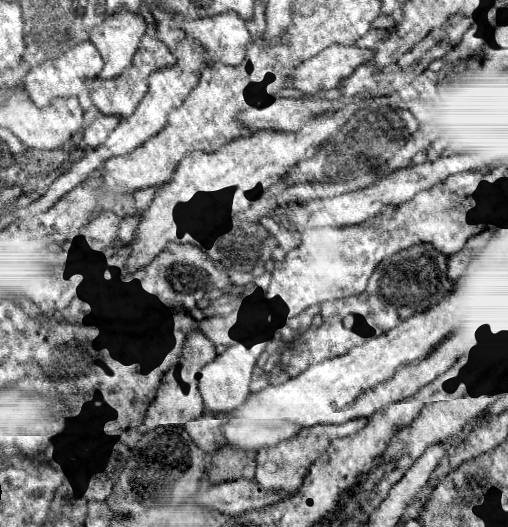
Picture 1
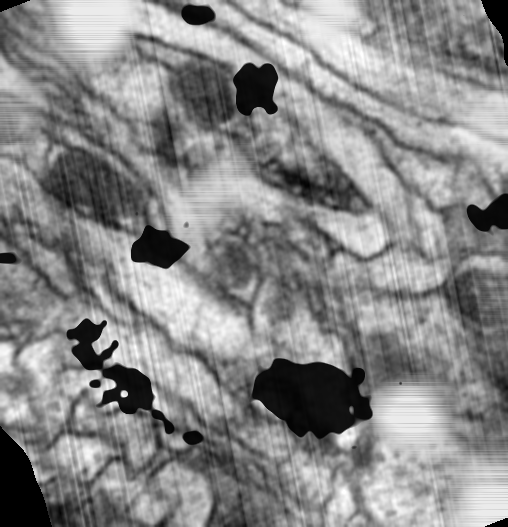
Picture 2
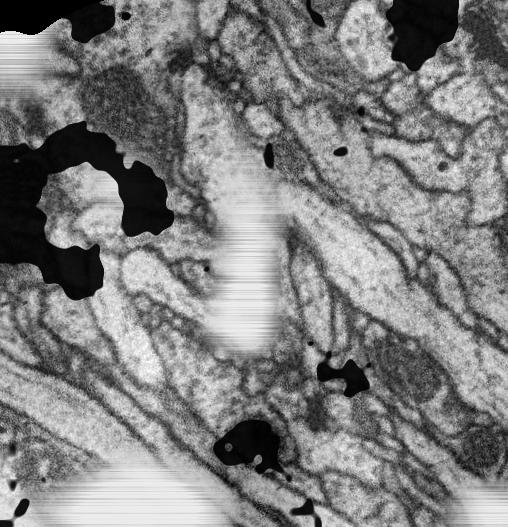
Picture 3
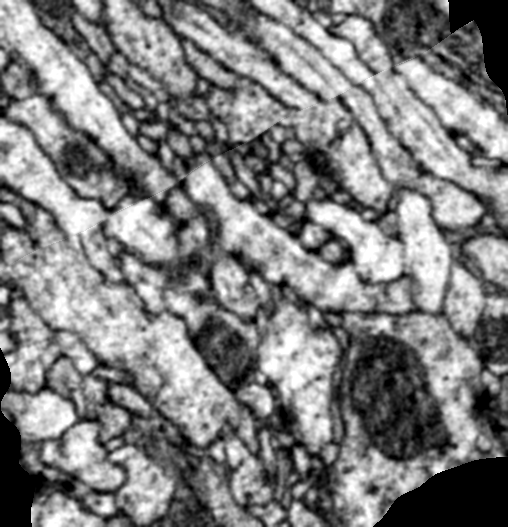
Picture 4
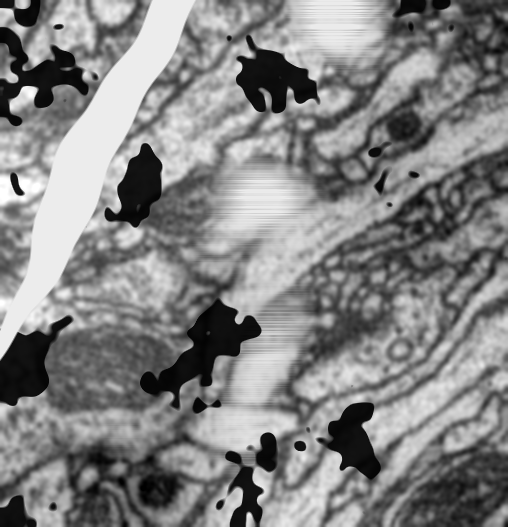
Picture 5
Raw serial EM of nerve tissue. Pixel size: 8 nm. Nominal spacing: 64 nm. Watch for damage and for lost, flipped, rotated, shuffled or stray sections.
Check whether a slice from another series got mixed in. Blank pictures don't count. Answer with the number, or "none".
none

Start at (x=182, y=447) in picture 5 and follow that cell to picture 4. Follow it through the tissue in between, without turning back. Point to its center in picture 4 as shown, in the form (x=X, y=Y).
(x=465, y=300)

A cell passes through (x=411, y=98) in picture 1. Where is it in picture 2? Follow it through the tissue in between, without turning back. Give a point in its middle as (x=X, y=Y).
(x=32, y=149)

